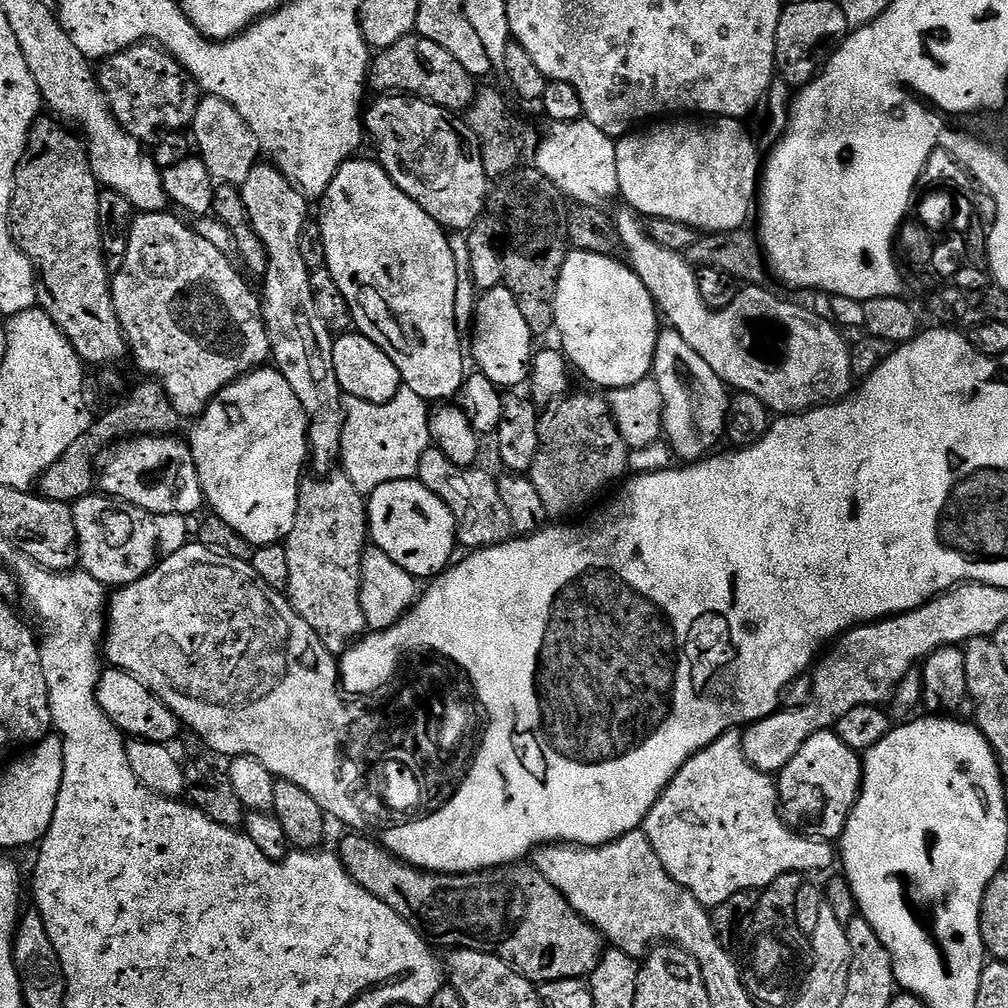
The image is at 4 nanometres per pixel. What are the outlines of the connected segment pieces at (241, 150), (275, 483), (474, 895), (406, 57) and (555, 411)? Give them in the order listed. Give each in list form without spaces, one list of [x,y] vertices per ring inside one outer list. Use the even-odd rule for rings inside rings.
[[[205,95],[201,99],[190,125],[190,136],[199,159],[204,161],[216,184],[243,186],[246,178],[250,178],[250,170],[254,170],[262,156],[261,142],[254,130],[250,130],[246,118],[242,118],[242,114],[238,114],[230,102],[217,96]]]
[[[272,366],[227,384],[195,421],[190,447],[207,507],[255,546],[279,544],[294,530],[304,464],[310,460],[308,421],[298,394]]]
[[[364,834],[344,835],[348,836],[341,838],[338,855],[350,878],[354,878],[362,890],[374,894],[378,902],[386,902],[386,906],[390,906],[390,910],[394,910],[394,914],[403,918],[410,927],[433,941],[441,940],[444,944],[452,944],[448,946],[488,952],[502,958],[537,986],[562,978],[579,980],[591,977],[606,951],[606,940],[599,929],[582,919],[570,902],[531,863],[506,864],[503,868],[483,872],[426,872],[399,860],[379,839],[360,836]]]
[[[419,34],[404,36],[394,42],[394,46],[377,51],[370,64],[368,84],[376,94],[419,96],[457,114],[472,105],[478,91],[477,81],[466,70],[466,66],[462,66],[462,62],[450,54],[450,50],[442,50],[438,42],[430,42]]]
[[[595,391],[574,392],[561,395],[557,404],[540,412],[540,445],[530,478],[552,518],[568,518],[571,512],[602,495],[611,484],[619,485],[630,472],[630,449],[618,430],[607,399]]]

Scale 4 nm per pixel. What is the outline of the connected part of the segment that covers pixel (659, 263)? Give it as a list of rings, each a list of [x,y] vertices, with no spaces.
[[[628,206],[622,207],[620,213],[615,213],[614,219],[616,221],[616,234],[619,243],[622,245],[623,255],[626,257],[627,263],[630,265],[632,271],[638,274],[638,278],[642,278],[642,282],[650,290],[652,296],[655,298],[659,311],[666,317],[668,315],[667,323],[675,329],[676,333],[680,335],[683,340],[690,342],[690,347],[696,350],[698,354],[706,360],[707,365],[714,370],[718,378],[727,385],[729,389],[736,392],[749,392],[754,394],[762,401],[765,406],[776,414],[795,414],[798,412],[807,412],[809,408],[819,405],[821,402],[835,402],[841,398],[847,397],[854,388],[854,375],[851,368],[851,352],[849,341],[844,341],[845,333],[831,319],[826,317],[819,317],[818,314],[812,312],[811,307],[800,304],[791,304],[788,300],[779,300],[772,292],[767,292],[769,289],[764,286],[744,286],[739,289],[734,298],[734,302],[730,302],[730,306],[725,308],[714,309],[706,306],[706,302],[702,298],[702,294],[698,290],[698,282],[696,281],[697,269],[689,264],[687,259],[681,253],[662,246],[646,231],[646,224],[643,219],[632,208]]]

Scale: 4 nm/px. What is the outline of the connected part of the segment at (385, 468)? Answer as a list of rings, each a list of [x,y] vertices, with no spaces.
[[[401,387],[394,398],[382,405],[374,405],[352,396],[347,397],[338,456],[341,461],[344,459],[344,465],[342,465],[344,475],[350,478],[350,482],[354,482],[359,492],[371,494],[374,489],[386,482],[415,477],[422,454],[426,454],[426,450],[433,447],[433,444],[429,401],[414,394],[414,390]]]

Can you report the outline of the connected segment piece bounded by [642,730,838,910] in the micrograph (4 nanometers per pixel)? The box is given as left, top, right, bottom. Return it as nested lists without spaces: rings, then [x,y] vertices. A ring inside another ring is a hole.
[[[733,730],[722,738],[718,738],[710,746],[703,748],[698,754],[694,754],[682,766],[682,770],[678,770],[676,777],[668,784],[668,789],[658,798],[656,805],[648,811],[648,816],[642,825],[642,831],[650,838],[650,842],[654,846],[660,861],[666,866],[666,870],[671,876],[683,885],[684,888],[690,890],[690,894],[694,894],[694,898],[698,898],[698,902],[702,902],[704,908],[711,910],[718,907],[722,902],[726,902],[726,898],[738,894],[738,890],[750,890],[751,888],[763,890],[768,887],[770,882],[774,882],[774,878],[782,878],[782,874],[786,874],[787,872],[799,872],[801,874],[824,872],[835,860],[837,863],[837,853],[829,841],[813,838],[807,834],[801,834],[799,831],[793,830],[788,821],[784,819],[779,807],[780,798],[778,795],[777,781],[769,773],[760,772],[759,769],[750,763],[744,753],[743,735],[739,731]]]

